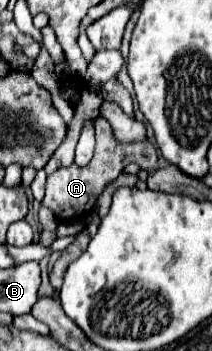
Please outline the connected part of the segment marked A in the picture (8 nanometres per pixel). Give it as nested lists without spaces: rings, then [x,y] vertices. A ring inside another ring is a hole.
[[[103,115],[95,119],[95,133],[97,133],[97,147],[91,163],[87,167],[61,167],[53,175],[47,177],[47,193],[43,199],[43,207],[49,207],[59,221],[73,221],[79,217],[87,217],[93,207],[97,197],[101,195],[103,187],[109,185],[111,181],[117,179],[117,175],[123,171],[125,165],[129,163],[141,163],[141,169],[153,169],[157,163],[157,153],[155,147],[149,141],[137,141],[137,143],[119,143],[113,135],[111,125]]]

